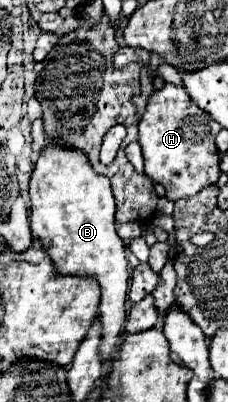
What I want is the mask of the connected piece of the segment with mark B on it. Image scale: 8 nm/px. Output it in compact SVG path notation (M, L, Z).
M45 146L35 162L31 180L29 180L29 198L31 198L31 230L35 238L41 238L45 250L49 252L59 274L77 274L93 276L101 286L101 304L99 318L103 322L103 342L101 354L103 360L111 360L113 352L119 346L119 334L123 332L125 322L125 298L129 290L129 266L125 260L123 240L115 230L115 202L109 178L97 174L87 158L87 154L73 146Z

